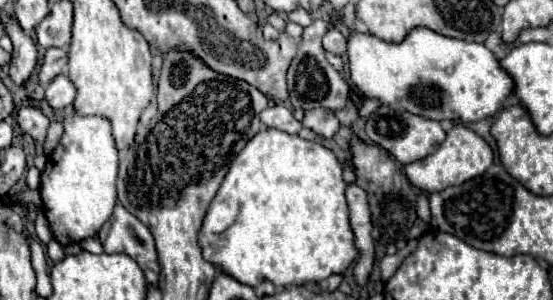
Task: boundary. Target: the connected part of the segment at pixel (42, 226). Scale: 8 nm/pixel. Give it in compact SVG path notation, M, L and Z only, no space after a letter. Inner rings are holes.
M40 210L38 216L36 216L36 234L38 234L38 238L40 238L44 244L48 244L48 242L52 240L52 234L50 234L50 228L48 228L48 220L46 220L46 216L44 216L42 210Z

